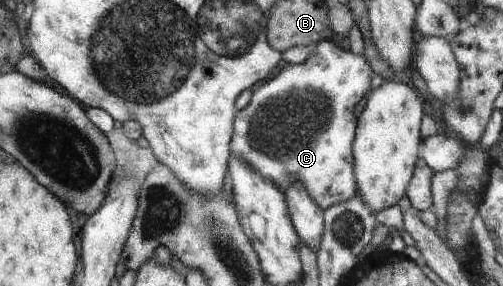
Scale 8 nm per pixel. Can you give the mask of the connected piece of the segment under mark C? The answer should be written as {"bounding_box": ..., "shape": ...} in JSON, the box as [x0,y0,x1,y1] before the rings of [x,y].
{"bounding_box":[231,39,373,210],"shape":[[[331,39],[325,40],[319,45],[315,45],[314,50],[306,57],[306,60],[300,64],[288,64],[287,67],[279,69],[275,73],[275,77],[271,77],[271,81],[262,84],[253,90],[251,101],[240,113],[236,115],[236,131],[232,135],[231,148],[235,156],[239,156],[251,169],[262,175],[263,179],[272,181],[275,187],[284,193],[286,189],[298,180],[301,182],[306,191],[312,196],[313,201],[323,210],[328,210],[331,206],[337,206],[340,203],[349,201],[359,195],[357,185],[355,185],[355,176],[353,171],[353,155],[351,155],[351,145],[353,145],[353,137],[355,137],[355,105],[363,99],[363,95],[370,91],[370,79],[373,70],[369,66],[369,62],[362,55],[356,55],[351,50],[344,50],[339,45],[334,45]]]}

